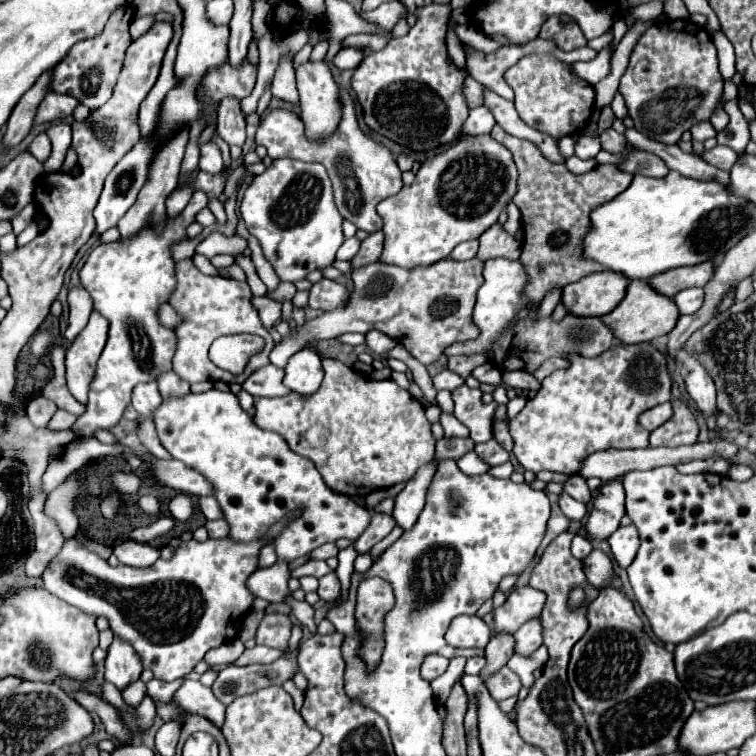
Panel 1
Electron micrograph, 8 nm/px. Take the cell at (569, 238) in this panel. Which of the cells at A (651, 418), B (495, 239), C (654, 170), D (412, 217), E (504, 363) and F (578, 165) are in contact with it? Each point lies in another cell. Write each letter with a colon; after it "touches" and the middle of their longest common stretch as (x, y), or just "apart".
A: apart
B: touches (521, 250)
C: touches (625, 171)
D: touches (513, 161)
E: touches (526, 281)
F: touches (577, 173)

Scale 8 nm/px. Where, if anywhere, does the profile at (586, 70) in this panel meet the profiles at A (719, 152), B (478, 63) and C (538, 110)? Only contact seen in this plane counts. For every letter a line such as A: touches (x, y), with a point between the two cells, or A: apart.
A: apart
B: touches (584, 61)
C: touches (579, 77)

